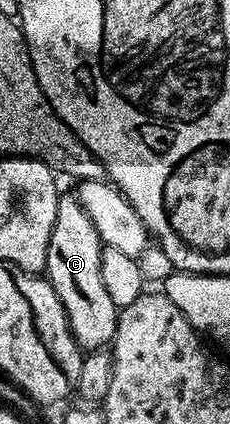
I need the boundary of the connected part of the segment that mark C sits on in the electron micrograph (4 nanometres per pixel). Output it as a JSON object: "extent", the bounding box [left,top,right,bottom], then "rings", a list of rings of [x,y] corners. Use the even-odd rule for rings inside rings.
{"extent":[44,194,118,352],"rings":[[[61,194],[58,201],[58,213],[54,217],[54,229],[50,233],[50,249],[46,253],[44,271],[48,282],[52,284],[54,293],[58,293],[58,297],[62,301],[72,336],[85,352],[107,348],[116,332],[118,309],[114,305],[114,301],[110,301],[110,293],[106,293],[106,285],[102,282],[100,262],[103,248],[104,244],[98,237],[98,229],[94,229],[94,221],[90,221],[90,217],[86,217],[86,209],[82,209],[75,194]]]}

